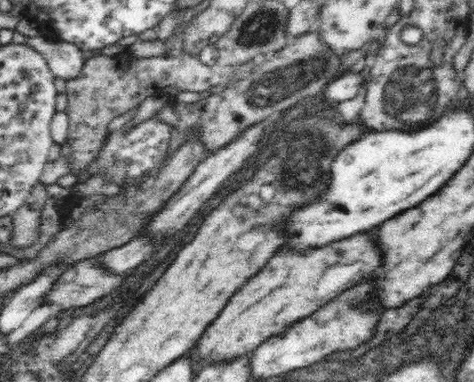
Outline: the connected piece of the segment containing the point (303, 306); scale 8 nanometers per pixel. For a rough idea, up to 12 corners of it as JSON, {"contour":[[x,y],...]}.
{"contour":[[373,233],[277,253],[191,361],[229,361],[377,269]]}

